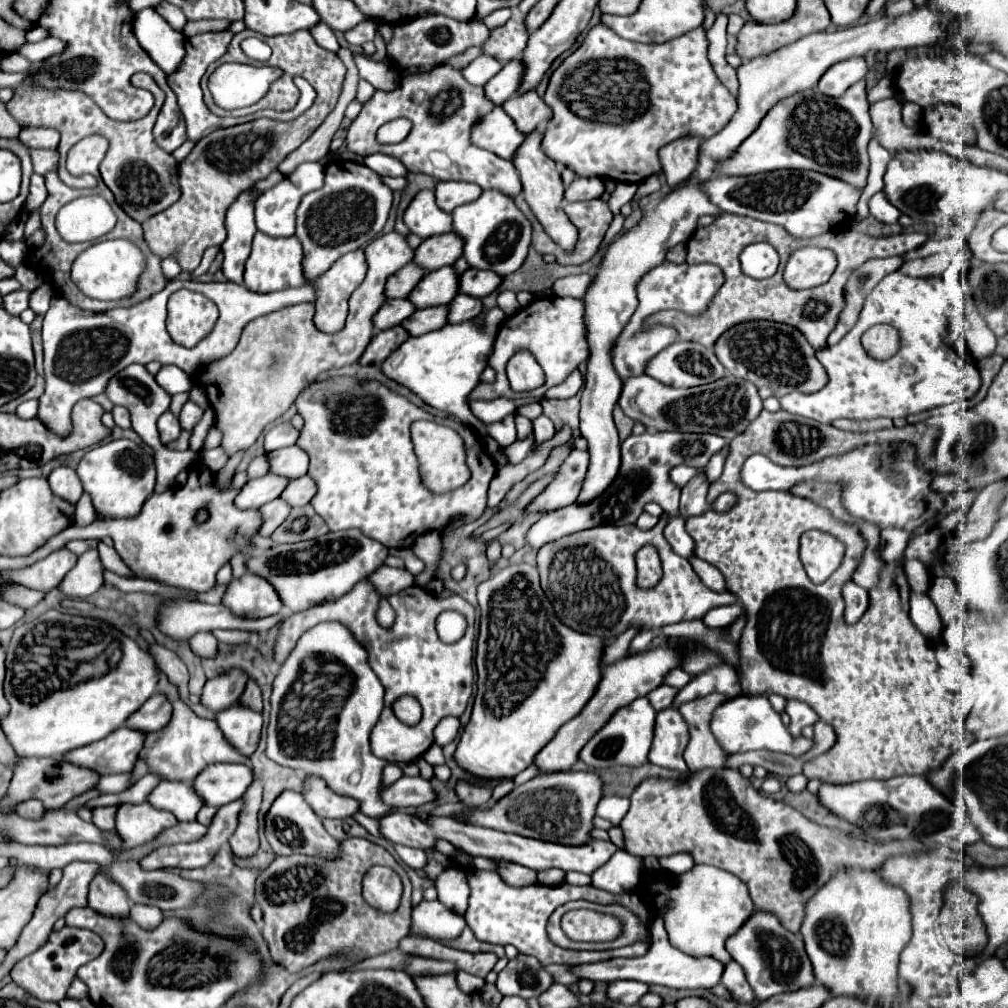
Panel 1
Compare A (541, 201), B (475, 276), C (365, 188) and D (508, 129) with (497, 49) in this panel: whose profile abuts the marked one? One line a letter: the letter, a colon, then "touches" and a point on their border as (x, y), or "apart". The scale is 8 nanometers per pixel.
A: apart
B: apart
C: apart
D: apart

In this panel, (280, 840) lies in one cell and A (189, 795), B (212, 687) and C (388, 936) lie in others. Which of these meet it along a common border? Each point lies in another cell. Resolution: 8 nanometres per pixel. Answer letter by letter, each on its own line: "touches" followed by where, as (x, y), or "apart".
A: apart
B: apart
C: touches (314, 856)

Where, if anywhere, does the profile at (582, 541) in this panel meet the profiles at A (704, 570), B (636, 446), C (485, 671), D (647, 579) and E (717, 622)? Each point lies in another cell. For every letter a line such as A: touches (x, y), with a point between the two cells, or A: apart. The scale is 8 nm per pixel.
A: touches (702, 581)
B: touches (584, 529)
C: touches (557, 616)
D: touches (659, 565)
E: touches (719, 606)

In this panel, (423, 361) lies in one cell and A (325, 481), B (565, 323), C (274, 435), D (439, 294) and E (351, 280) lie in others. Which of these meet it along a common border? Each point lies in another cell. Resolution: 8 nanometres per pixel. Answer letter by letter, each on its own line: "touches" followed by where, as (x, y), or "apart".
A: touches (466, 424)
B: touches (496, 339)
C: apart
D: apart
E: apart

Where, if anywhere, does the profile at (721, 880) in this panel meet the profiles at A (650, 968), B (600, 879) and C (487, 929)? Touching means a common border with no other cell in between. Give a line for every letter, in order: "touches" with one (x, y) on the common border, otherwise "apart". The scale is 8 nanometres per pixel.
A: touches (679, 948)
B: touches (640, 880)
C: touches (645, 903)

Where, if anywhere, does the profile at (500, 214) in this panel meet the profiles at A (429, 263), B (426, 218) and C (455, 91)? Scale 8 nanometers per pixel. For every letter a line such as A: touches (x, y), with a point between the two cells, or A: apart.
A: touches (461, 239)
B: touches (451, 221)
C: touches (501, 191)

